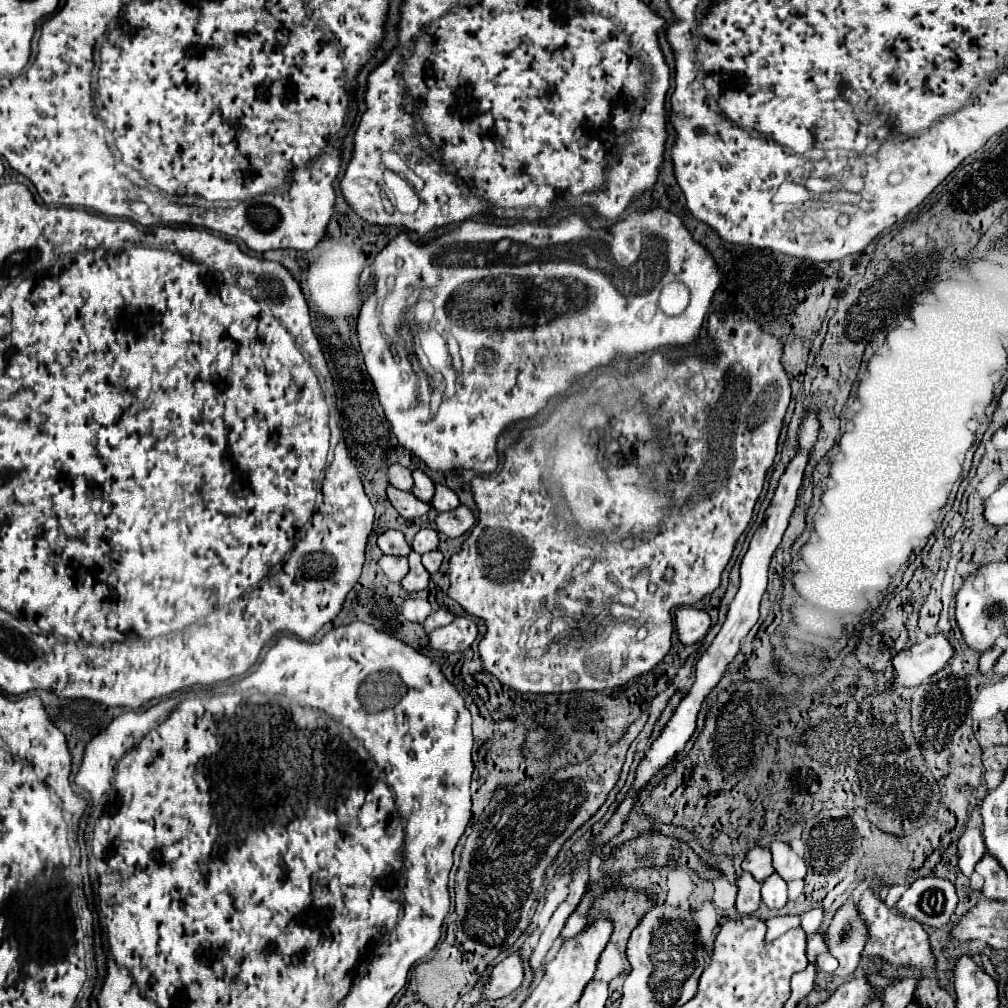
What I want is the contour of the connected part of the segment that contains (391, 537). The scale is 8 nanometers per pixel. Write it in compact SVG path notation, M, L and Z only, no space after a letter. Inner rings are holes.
M385 531L383 535L379 535L377 539L377 547L385 553L385 555L399 555L399 557L407 557L411 553L409 543L405 541L405 535L401 531Z

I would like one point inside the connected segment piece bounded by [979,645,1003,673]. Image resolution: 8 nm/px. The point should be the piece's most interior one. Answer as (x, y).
(988, 659)

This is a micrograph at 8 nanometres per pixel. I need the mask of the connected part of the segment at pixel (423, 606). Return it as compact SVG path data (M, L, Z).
M407 599L403 603L403 617L407 621L413 621L413 623L423 623L431 613L433 613L433 607L429 601L425 599Z

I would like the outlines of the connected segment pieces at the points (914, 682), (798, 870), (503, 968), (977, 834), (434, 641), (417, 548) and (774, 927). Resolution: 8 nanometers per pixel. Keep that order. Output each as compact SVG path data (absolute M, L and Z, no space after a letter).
M943 633L929 635L909 649L903 649L893 659L897 687L917 687L927 677L935 675L953 657L953 645Z
M773 841L771 843L771 853L773 853L773 869L785 881L805 877L805 861L803 861L803 857L799 857L787 843Z
M517 953L503 959L499 965L493 967L491 977L483 987L483 999L495 1001L501 997L511 995L523 983L523 965Z
M975 809L957 843L959 869L969 877L973 873L973 867L977 865L977 861L983 857L983 853L985 853L985 843L981 839L981 817L979 817L979 809Z
M457 617L447 627L435 629L429 633L431 647L445 651L445 653L461 653L471 647L471 643L477 639L479 627L469 617Z
M421 529L415 539L413 539L413 551L423 555L423 553L429 553L429 551L435 551L439 547L439 535L437 531L433 529Z
M785 915L785 917L773 917L773 919L767 919L765 921L767 925L767 935L765 935L765 943L777 939L779 935L783 935L785 931L793 929L793 927L799 927L799 917L795 915Z

